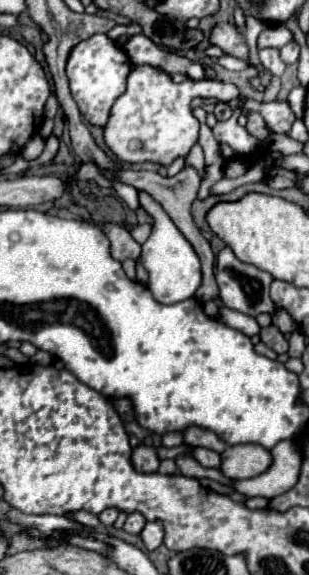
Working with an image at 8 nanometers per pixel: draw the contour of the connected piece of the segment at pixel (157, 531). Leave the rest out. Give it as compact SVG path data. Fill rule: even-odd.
M147 522L139 536L141 536L145 548L151 552L163 544L163 524L161 522Z

